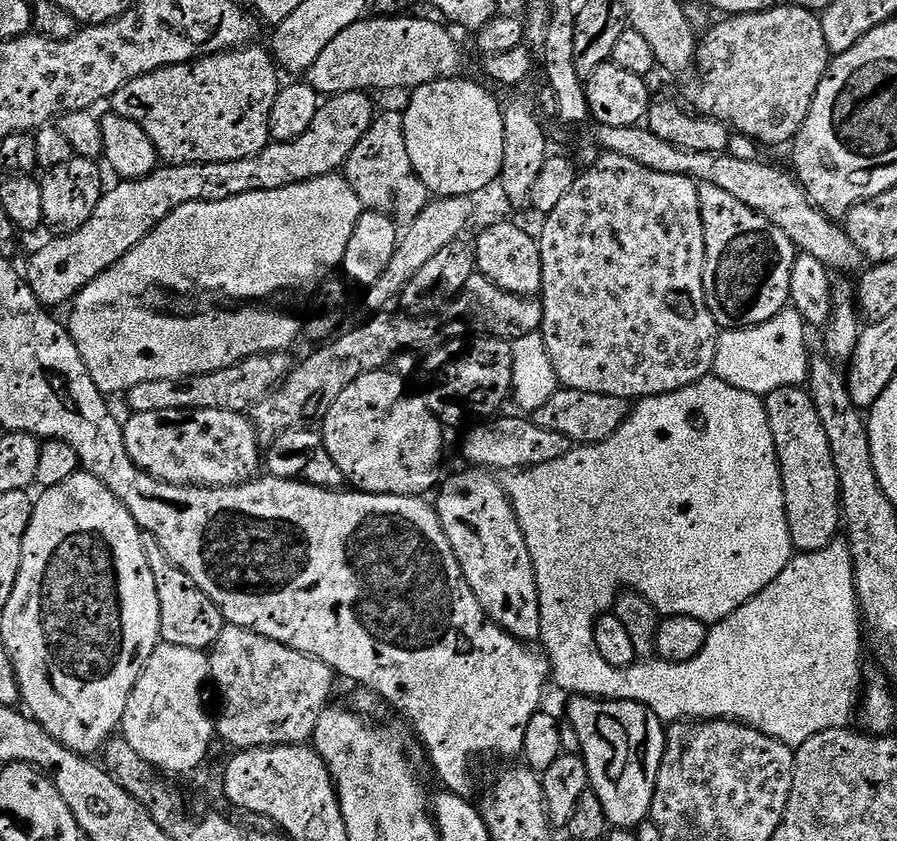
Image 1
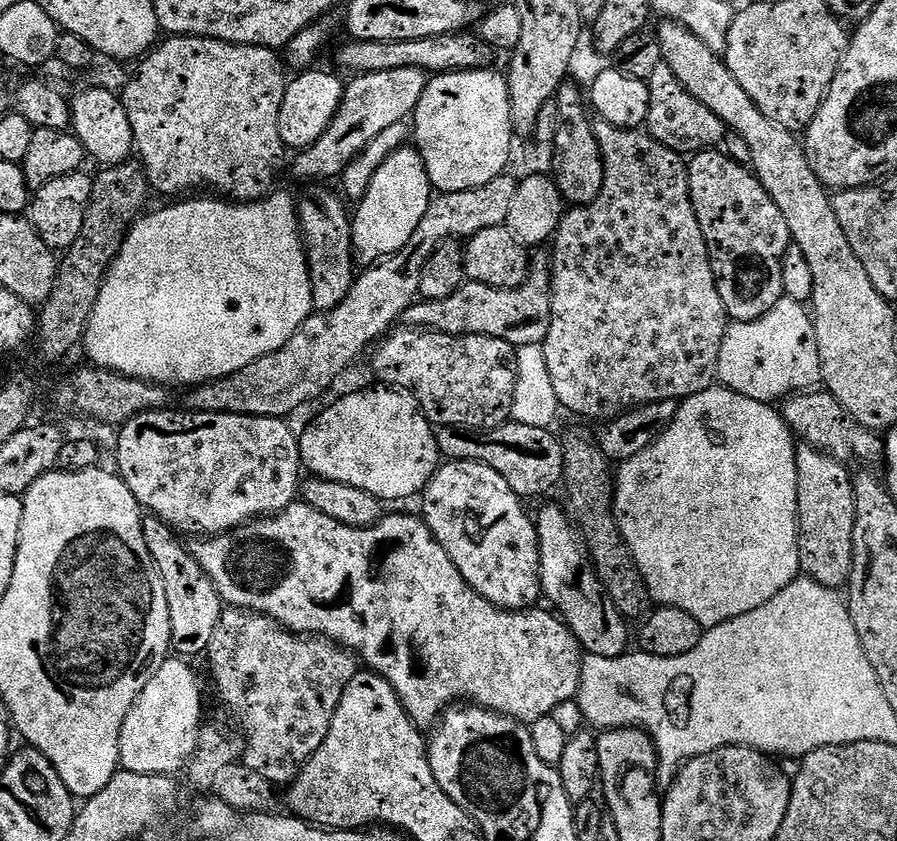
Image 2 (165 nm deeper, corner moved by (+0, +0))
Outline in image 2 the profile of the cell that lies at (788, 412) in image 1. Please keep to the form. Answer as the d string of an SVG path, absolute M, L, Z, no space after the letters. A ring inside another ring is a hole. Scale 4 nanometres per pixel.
M808 444L797 447L800 570L807 579L837 590L852 579L854 562L854 476L844 468L841 461Z

